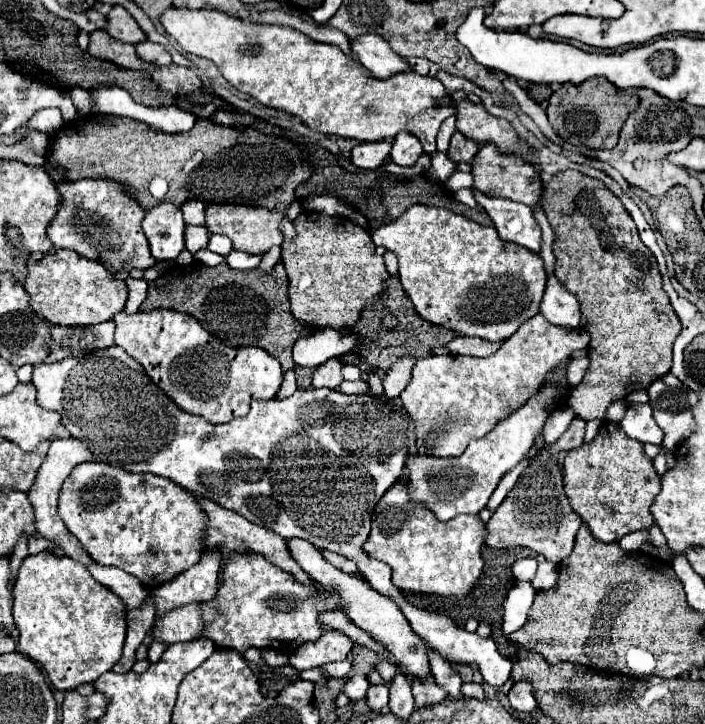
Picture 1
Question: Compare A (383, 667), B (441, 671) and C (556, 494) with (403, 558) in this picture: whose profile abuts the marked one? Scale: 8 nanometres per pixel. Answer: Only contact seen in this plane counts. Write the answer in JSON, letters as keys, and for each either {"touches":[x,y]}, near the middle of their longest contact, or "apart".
{"A":"apart","B":"apart","C":{"touches":[485,533]}}

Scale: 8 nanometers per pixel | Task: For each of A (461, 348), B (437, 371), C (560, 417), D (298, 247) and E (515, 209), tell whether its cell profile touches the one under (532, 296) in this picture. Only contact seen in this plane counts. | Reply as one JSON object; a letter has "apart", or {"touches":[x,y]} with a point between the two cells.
{"A":{"touches":[479,337]},"B":{"touches":[520,326]},"C":"apart","D":{"touches":[372,239]},"E":{"touches":[512,241]}}

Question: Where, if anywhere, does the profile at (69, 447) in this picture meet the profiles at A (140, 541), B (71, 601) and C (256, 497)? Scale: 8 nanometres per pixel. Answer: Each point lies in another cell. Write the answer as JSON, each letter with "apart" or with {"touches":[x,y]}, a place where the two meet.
{"A":{"touches":[60,516]},"B":{"touches":[74,558]},"C":{"touches":[85,445]}}

